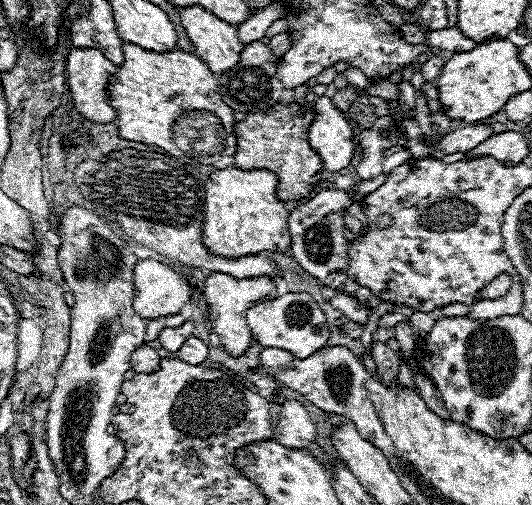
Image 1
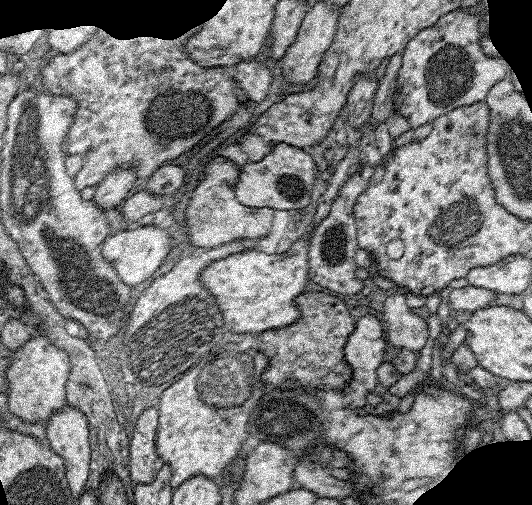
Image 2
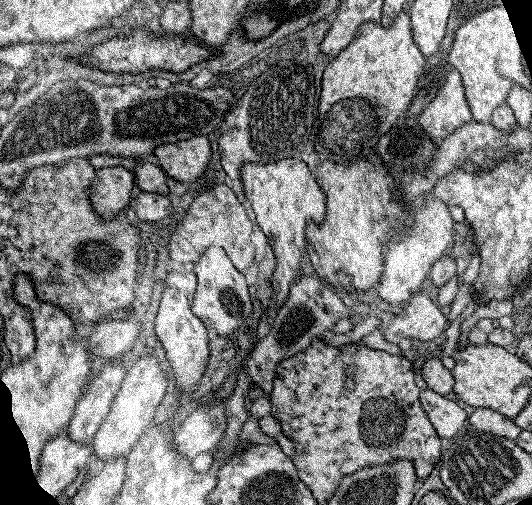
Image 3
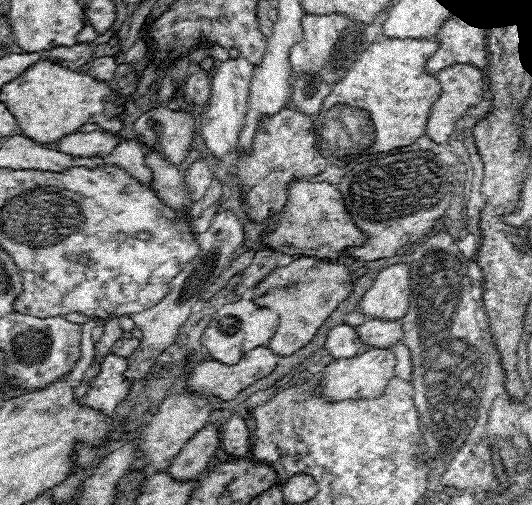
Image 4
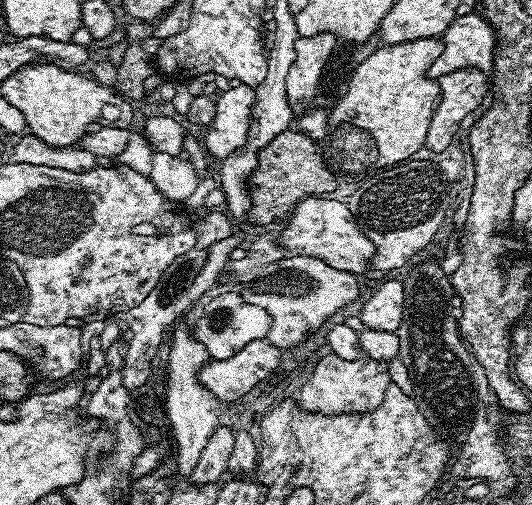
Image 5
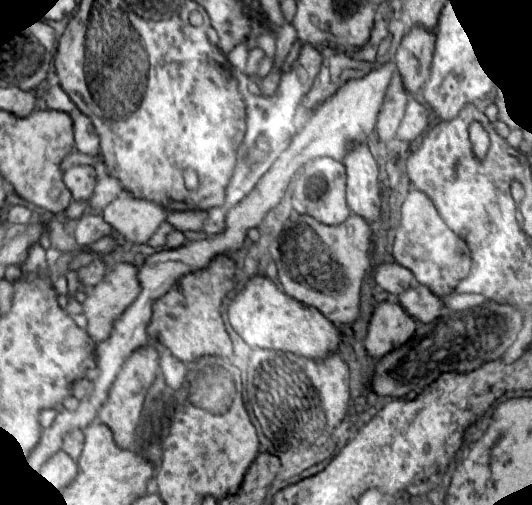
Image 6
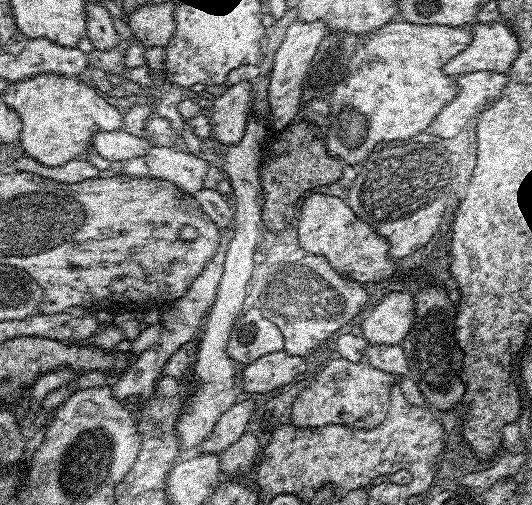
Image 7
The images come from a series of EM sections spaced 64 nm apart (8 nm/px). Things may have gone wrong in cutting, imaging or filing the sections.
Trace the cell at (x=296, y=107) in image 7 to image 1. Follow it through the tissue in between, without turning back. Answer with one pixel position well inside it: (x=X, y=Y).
(x=214, y=42)

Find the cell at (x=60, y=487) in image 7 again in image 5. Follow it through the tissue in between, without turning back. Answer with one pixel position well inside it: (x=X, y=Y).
(x=113, y=450)

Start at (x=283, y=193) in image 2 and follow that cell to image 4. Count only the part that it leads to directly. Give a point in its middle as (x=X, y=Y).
(x=239, y=327)

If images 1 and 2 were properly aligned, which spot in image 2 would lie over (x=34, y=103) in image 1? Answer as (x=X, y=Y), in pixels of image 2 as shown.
(x=107, y=444)

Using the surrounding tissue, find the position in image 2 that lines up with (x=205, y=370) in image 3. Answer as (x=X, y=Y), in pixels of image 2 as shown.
(x=326, y=127)

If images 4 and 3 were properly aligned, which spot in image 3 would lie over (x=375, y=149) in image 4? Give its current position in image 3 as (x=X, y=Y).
(x=323, y=107)

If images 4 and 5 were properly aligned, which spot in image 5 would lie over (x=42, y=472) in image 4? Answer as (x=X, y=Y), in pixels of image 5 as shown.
(x=67, y=469)

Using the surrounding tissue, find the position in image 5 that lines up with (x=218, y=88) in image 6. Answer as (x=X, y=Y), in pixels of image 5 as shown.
(x=108, y=300)

